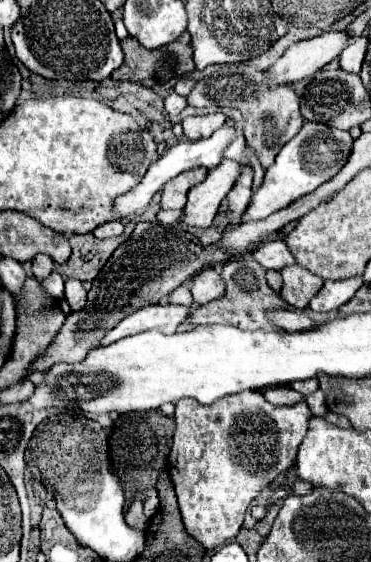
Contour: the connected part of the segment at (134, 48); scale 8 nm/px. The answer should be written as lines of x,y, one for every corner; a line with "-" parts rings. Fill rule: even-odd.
184,32
174,44
162,46
158,50
148,50
142,44
138,44
138,40
132,40
130,36
126,40
122,40
120,46
122,46
122,52
124,52
124,64
112,72
114,80
130,80
130,82
138,82
138,84
142,84
146,88
158,90
160,84
154,84
154,82
174,78
174,76
182,76
182,74
188,74
188,72
194,70
192,46
190,46
190,34
188,32
-
180,58
186,58
186,60
182,60
182,66
180,66

